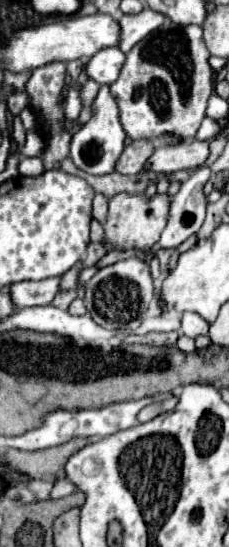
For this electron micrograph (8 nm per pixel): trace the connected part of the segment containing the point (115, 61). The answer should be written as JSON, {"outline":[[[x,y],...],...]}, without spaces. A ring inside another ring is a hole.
{"outline":[[[107,48],[97,52],[87,62],[87,74],[91,80],[99,84],[113,84],[119,78],[123,62],[125,62],[125,54],[119,48]]]}

